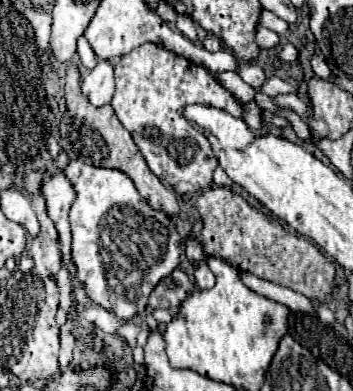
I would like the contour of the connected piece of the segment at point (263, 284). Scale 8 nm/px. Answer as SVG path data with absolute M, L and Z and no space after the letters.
M240 272L240 280L242 280L250 290L254 290L254 292L266 296L266 298L272 298L272 300L276 300L276 302L282 302L282 304L286 304L286 306L288 306L290 310L294 310L294 312L302 312L302 314L316 316L316 310L314 310L312 302L310 302L306 296L302 296L302 294L290 290L290 288L278 286L278 284L274 284L274 282L270 284L270 282L266 282L266 280L256 278L256 276L250 274L250 272Z

